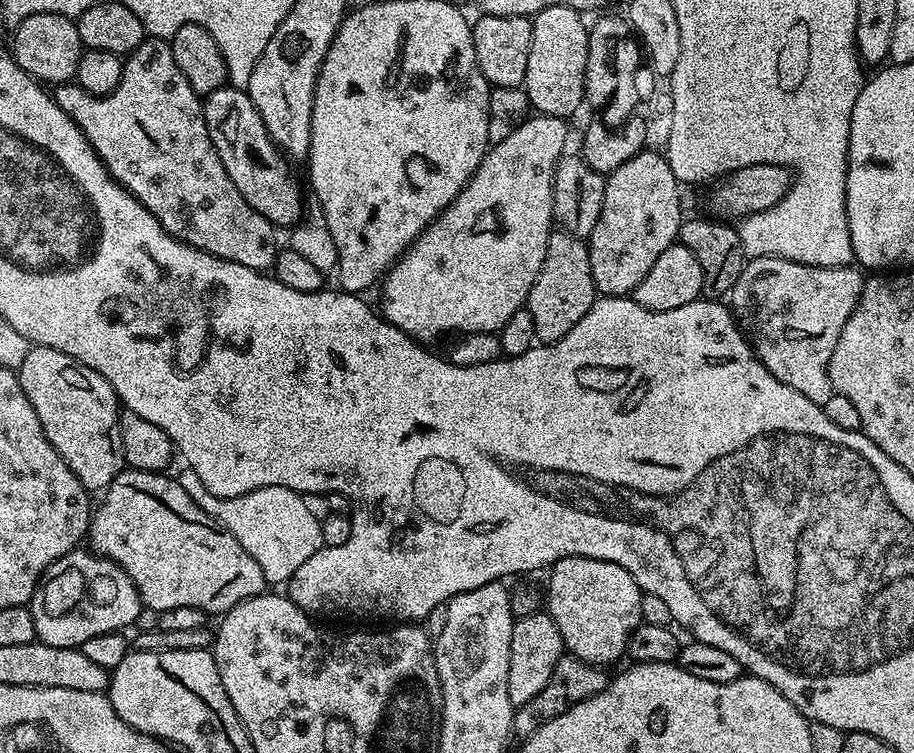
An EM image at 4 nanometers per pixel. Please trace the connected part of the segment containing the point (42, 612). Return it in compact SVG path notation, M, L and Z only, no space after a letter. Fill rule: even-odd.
M91 550L67 552L44 569L30 607L36 640L59 648L79 648L94 634L128 630L142 613L140 595L131 578L119 564Z

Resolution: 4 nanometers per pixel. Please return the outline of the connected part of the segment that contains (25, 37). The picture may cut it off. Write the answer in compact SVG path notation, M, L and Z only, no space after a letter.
M30 14L12 35L10 51L22 70L48 86L64 86L75 77L80 56L85 52L75 19L62 14Z

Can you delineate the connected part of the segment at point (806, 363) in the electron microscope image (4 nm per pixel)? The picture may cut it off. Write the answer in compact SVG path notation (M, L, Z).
M757 256L745 263L738 282L732 287L730 307L740 331L744 333L744 337L752 345L756 357L764 363L766 370L770 370L770 374L774 374L778 382L786 382L786 386L794 386L798 394L806 394L810 402L822 406L833 394L828 373L830 354L834 354L838 334L842 334L842 326L846 326L846 318L850 318L854 310L864 289L864 282L865 277L861 269L856 266L819 268L786 258Z

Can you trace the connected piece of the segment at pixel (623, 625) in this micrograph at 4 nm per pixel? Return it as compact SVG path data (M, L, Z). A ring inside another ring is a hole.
M581 556L562 558L548 574L546 611L562 634L565 649L582 662L601 666L623 657L630 634L642 622L642 593L634 578L614 562Z

